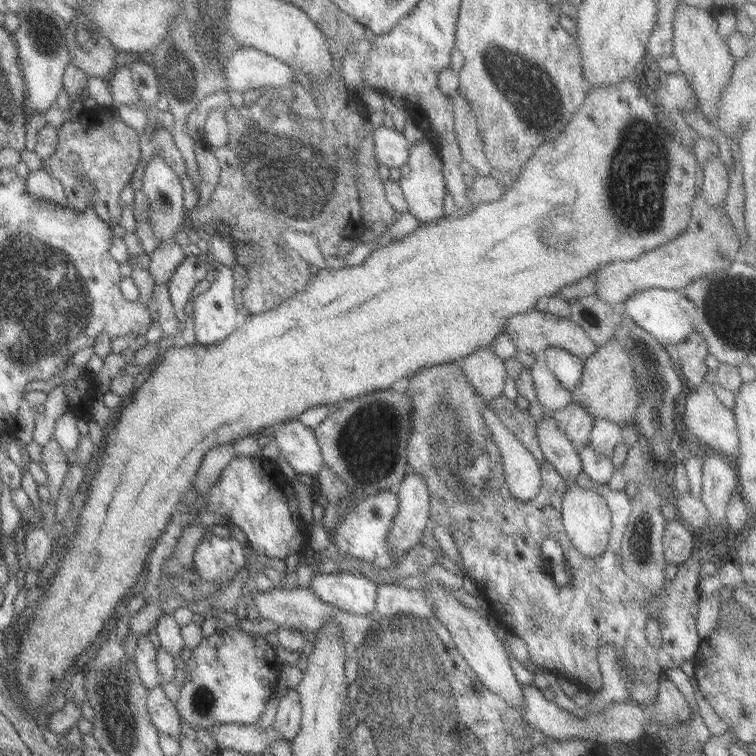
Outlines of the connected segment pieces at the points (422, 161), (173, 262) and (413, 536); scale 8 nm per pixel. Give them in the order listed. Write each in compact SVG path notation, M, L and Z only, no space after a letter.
M427 137L409 147L408 160L399 169L401 177L397 182L406 200L408 213L422 225L440 221L446 216L444 214L444 196L446 196L447 189L442 174L443 162L434 151L433 145L435 143Z
M176 238L170 239L168 243L162 243L151 255L150 276L154 279L155 285L168 285L173 273L184 261L189 252L183 250Z
M409 471L402 483L393 490L399 500L398 512L391 526L387 543L395 561L421 542L430 518L431 496L424 478Z

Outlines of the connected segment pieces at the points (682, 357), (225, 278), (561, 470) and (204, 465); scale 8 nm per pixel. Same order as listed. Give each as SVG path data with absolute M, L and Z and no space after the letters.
M694 333L688 341L675 346L676 361L681 364L680 370L684 374L684 378L698 387L705 380L708 367L706 359L709 355L706 341L700 337L700 334Z
M218 264L218 273L206 292L193 296L193 317L198 345L210 346L225 340L238 328L239 310L234 301L234 272Z
M553 417L537 422L537 437L545 459L558 475L570 484L576 483L578 475L583 473L579 452L568 437L558 430Z
M223 444L211 448L201 460L197 476L193 483L195 492L199 492L203 498L209 496L210 487L220 479L221 472L234 459L233 444Z

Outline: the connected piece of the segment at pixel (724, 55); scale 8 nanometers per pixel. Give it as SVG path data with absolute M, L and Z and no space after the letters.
M687 4L678 5L673 19L673 56L680 64L679 71L689 80L698 99L698 108L713 124L721 90L727 85L731 70L737 63L725 38L719 33L717 18L711 12Z

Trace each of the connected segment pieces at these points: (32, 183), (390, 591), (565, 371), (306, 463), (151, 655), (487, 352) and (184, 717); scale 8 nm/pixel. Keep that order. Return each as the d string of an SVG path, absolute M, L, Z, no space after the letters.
M43 168L37 171L30 171L25 185L27 186L28 195L32 195L34 199L46 203L54 203L54 205L64 209L68 208L68 202L60 181Z
M378 584L376 616L414 616L415 620L429 620L435 616L433 602L421 589L409 589L404 585Z
M546 349L540 359L568 390L580 382L583 375L582 358L561 349Z
M299 420L285 421L270 428L280 455L297 474L318 475L324 464L314 431Z
M147 634L138 636L133 661L138 670L140 681L147 690L161 686L156 653L157 648L154 647L154 644L150 641L150 637Z
M490 346L481 347L465 356L461 360L461 367L470 386L485 402L503 396L507 370L504 360L499 359Z
M216 630L211 636L203 637L202 642L192 650L192 656L185 665L186 680L184 686L180 687L176 710L182 722L192 728L210 730L212 726L220 724L256 725L274 696L284 664L278 661L275 649L265 640L264 632L249 635L234 630L234 634L224 634L224 630Z

